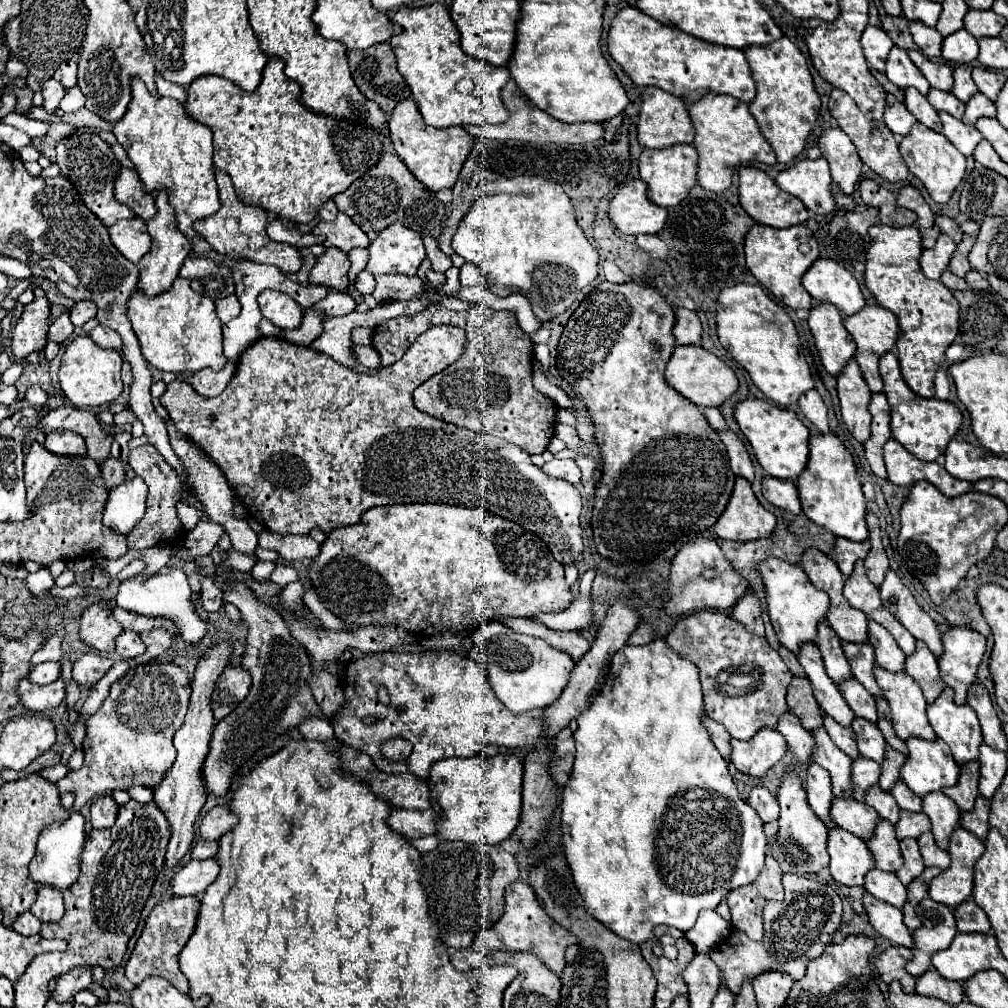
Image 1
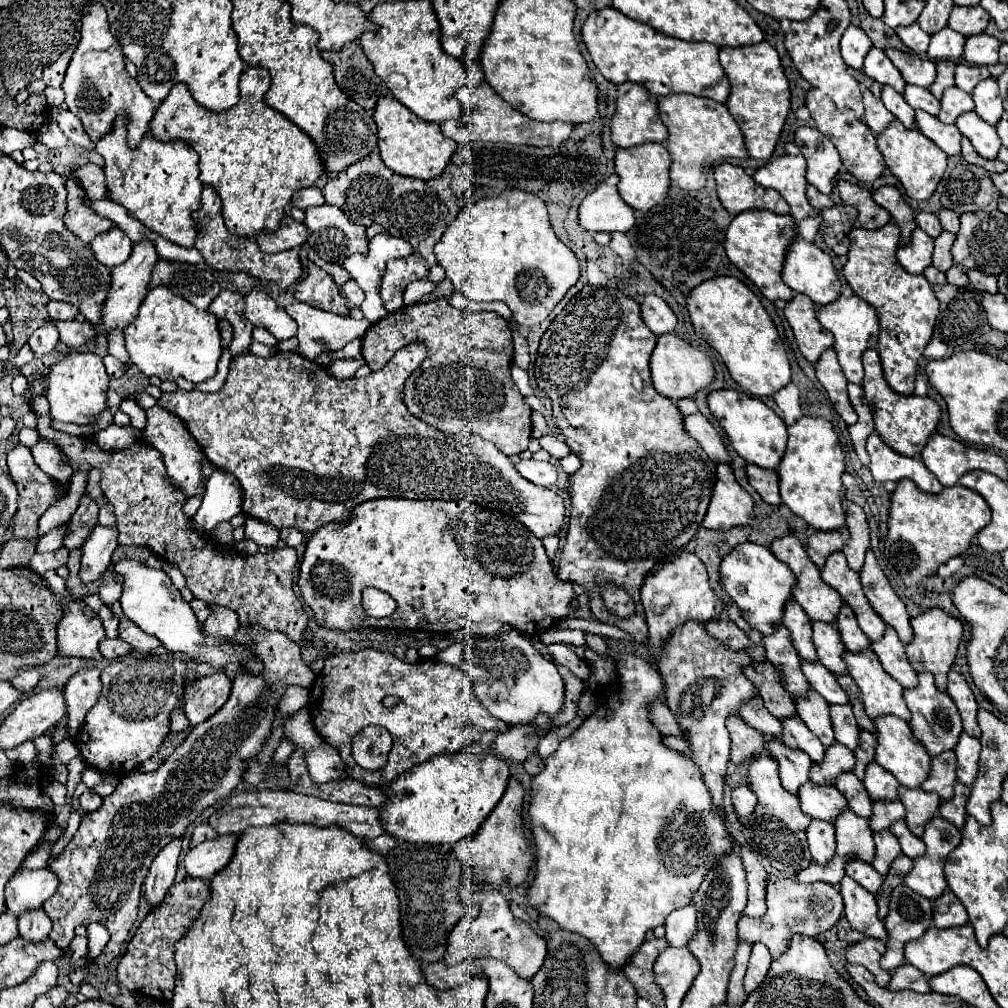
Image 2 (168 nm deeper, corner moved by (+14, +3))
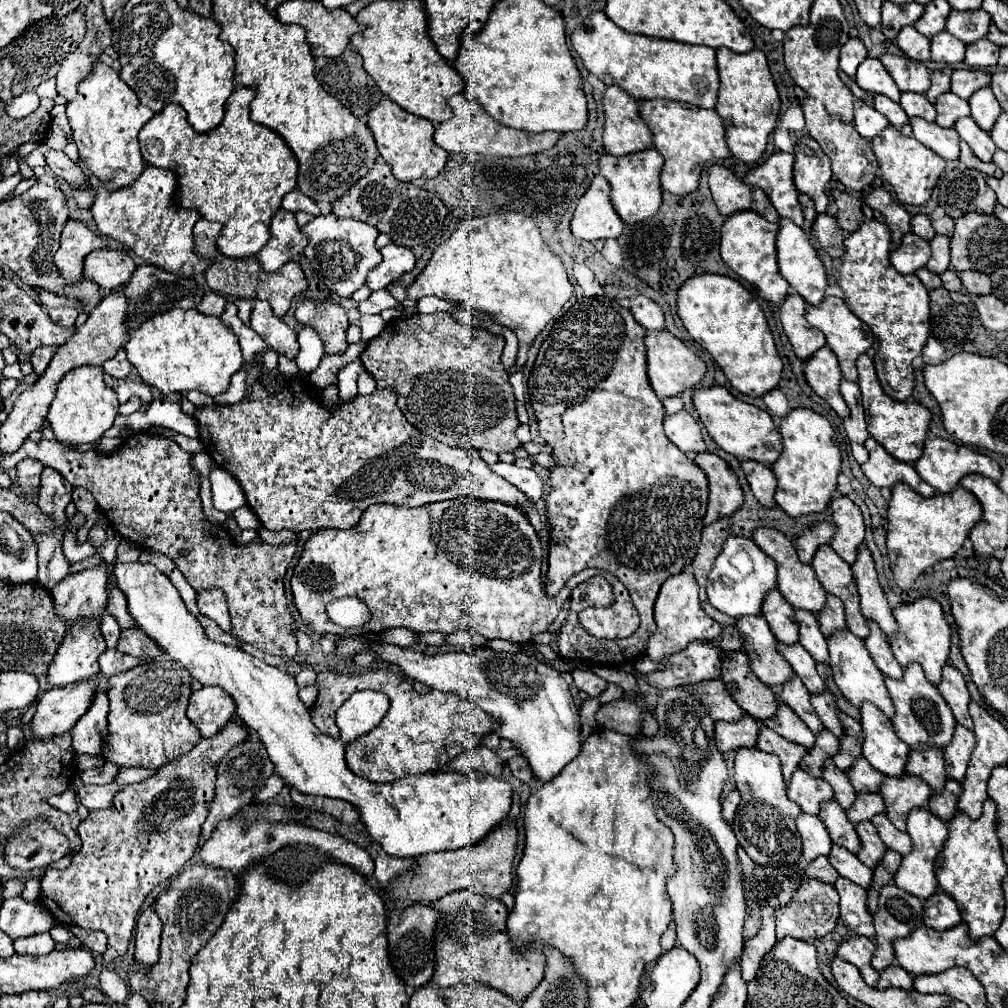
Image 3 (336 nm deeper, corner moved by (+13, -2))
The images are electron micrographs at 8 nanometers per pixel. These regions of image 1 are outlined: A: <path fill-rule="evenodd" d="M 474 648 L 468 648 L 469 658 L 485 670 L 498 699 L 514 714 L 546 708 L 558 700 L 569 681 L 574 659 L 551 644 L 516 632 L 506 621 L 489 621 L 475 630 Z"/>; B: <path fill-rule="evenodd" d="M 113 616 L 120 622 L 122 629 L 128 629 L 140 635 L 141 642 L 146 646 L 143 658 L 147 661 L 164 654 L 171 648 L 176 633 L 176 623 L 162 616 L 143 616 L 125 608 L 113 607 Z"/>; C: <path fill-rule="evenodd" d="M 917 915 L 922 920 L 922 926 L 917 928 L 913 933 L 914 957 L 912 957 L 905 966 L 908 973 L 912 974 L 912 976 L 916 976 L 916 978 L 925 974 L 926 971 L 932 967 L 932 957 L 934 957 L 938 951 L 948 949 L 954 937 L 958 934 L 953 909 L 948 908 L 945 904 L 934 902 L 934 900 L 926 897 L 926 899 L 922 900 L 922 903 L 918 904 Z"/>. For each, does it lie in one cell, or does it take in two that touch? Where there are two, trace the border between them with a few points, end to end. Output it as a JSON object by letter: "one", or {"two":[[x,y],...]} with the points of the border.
{"A":"one","B":{"two":[[139,634],[147,629],[161,627],[173,635]]},"C":"one"}

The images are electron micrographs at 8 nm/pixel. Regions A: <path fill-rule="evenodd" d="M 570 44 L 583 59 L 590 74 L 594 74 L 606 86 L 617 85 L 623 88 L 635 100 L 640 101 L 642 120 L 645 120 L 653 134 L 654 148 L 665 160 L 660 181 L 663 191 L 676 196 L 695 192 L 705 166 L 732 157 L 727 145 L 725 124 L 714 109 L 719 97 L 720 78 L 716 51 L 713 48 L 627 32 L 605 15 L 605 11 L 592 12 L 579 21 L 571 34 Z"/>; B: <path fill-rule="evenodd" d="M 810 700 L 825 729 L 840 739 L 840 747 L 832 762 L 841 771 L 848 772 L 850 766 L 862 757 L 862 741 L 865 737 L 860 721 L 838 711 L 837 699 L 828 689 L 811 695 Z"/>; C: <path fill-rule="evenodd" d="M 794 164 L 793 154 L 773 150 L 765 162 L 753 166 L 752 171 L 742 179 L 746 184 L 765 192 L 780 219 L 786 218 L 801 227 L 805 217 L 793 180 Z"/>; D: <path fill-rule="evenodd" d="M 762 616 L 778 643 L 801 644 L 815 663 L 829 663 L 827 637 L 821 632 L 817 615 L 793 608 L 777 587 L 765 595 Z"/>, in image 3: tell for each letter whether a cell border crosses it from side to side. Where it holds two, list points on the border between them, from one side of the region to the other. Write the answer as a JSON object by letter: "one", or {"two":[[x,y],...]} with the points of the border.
{"A":{"two":[[640,101],[651,98],[665,98],[685,101],[713,109]]},"B":{"two":[[838,711],[838,718],[843,728],[840,739]]},"C":"one","D":{"two":[[795,608],[793,614],[796,617],[797,634],[799,636],[798,643]]}}

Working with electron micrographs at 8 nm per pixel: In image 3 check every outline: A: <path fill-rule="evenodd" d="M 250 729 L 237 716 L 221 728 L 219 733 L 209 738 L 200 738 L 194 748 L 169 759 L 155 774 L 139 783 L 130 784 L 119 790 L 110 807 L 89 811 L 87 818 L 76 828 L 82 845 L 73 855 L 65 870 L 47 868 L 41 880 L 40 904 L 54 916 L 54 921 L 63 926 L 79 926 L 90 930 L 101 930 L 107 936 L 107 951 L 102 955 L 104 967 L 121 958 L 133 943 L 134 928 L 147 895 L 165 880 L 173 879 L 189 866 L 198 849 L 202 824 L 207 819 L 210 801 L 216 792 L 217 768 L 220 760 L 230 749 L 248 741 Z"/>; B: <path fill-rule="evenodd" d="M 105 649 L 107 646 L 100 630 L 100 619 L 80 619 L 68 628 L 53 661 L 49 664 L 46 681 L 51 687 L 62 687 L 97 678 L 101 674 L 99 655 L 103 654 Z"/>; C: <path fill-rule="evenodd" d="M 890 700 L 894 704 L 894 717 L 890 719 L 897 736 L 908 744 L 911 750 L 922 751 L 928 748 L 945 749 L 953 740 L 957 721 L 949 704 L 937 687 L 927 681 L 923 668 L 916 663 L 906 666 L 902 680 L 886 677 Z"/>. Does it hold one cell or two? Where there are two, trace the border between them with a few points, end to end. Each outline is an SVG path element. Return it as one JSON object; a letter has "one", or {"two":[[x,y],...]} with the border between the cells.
{"A":"one","B":"one","C":"one"}

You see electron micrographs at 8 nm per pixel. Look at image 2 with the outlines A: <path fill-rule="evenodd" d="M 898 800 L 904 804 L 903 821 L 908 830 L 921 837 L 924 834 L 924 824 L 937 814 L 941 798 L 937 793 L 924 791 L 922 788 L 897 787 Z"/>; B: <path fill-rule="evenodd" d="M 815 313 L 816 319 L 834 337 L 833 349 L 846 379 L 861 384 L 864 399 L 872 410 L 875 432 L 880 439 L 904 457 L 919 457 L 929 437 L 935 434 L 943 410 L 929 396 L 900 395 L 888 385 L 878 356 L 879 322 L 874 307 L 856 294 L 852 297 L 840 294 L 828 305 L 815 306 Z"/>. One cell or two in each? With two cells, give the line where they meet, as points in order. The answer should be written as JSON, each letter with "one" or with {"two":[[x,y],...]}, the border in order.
{"A":"one","B":{"two":[[876,348],[868,348],[861,355],[864,372],[861,383]]}}

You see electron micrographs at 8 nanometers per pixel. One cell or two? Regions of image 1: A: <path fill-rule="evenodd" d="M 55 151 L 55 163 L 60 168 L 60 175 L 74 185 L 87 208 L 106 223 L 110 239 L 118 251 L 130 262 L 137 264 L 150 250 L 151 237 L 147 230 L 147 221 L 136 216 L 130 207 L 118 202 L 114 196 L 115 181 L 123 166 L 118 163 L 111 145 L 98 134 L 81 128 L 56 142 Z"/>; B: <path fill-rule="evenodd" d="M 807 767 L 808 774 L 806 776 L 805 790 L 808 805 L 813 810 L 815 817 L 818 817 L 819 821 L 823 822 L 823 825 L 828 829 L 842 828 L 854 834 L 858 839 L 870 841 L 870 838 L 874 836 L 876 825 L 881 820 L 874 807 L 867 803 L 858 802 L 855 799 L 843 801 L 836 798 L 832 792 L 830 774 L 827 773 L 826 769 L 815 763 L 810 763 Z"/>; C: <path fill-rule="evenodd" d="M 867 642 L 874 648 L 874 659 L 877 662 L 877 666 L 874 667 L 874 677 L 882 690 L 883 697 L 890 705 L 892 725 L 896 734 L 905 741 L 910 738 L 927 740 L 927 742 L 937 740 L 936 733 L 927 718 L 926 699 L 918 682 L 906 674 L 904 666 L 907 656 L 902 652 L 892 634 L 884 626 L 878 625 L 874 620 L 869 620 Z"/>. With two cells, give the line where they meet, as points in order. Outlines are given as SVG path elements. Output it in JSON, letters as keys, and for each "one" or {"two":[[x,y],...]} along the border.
{"A":{"two":[[135,215],[118,219],[109,227]]},"B":{"two":[[835,797],[829,811],[830,816],[839,827]]},"C":{"two":[[877,665],[890,671],[905,671]]}}

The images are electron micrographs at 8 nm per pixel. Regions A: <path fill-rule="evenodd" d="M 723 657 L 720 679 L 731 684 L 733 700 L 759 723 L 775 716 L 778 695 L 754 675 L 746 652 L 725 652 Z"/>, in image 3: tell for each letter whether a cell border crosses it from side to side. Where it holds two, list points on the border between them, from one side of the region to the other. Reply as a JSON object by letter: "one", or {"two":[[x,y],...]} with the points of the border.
{"A":"one"}

